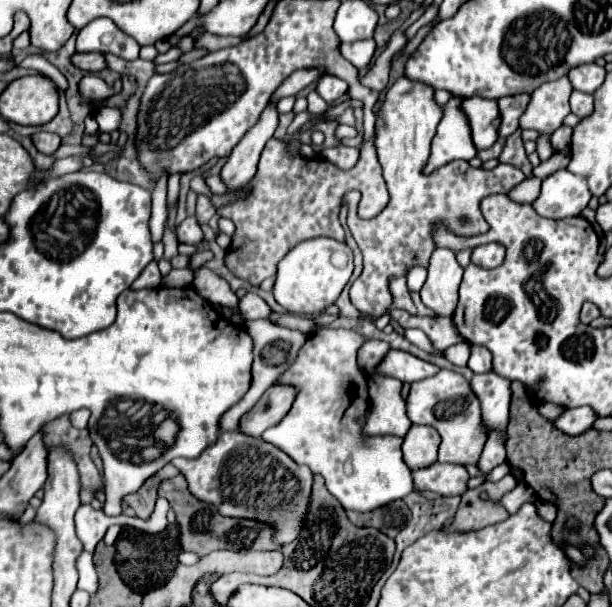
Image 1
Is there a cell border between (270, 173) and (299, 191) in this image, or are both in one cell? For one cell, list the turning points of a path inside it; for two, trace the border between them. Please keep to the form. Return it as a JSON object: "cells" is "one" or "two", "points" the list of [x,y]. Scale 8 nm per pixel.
{"cells":"one","points":[[284,183]]}

